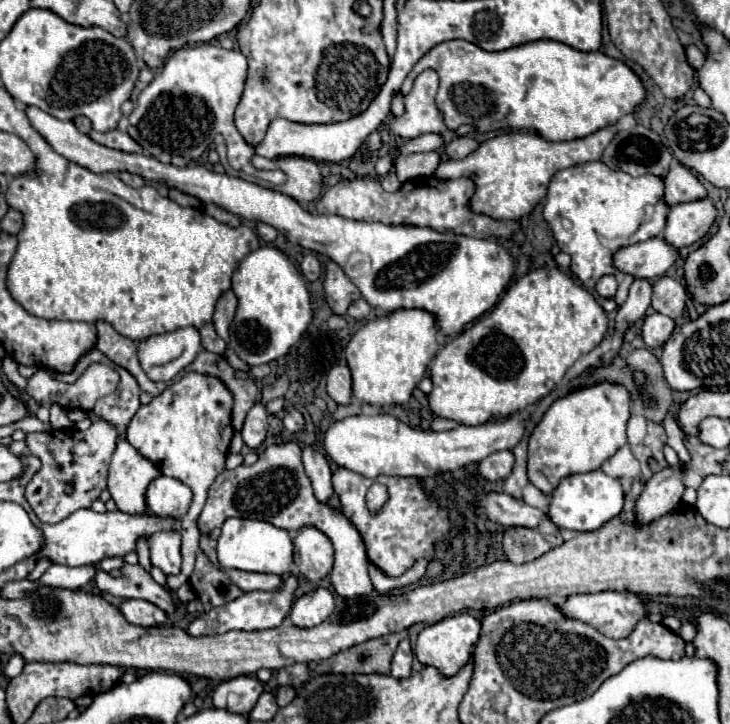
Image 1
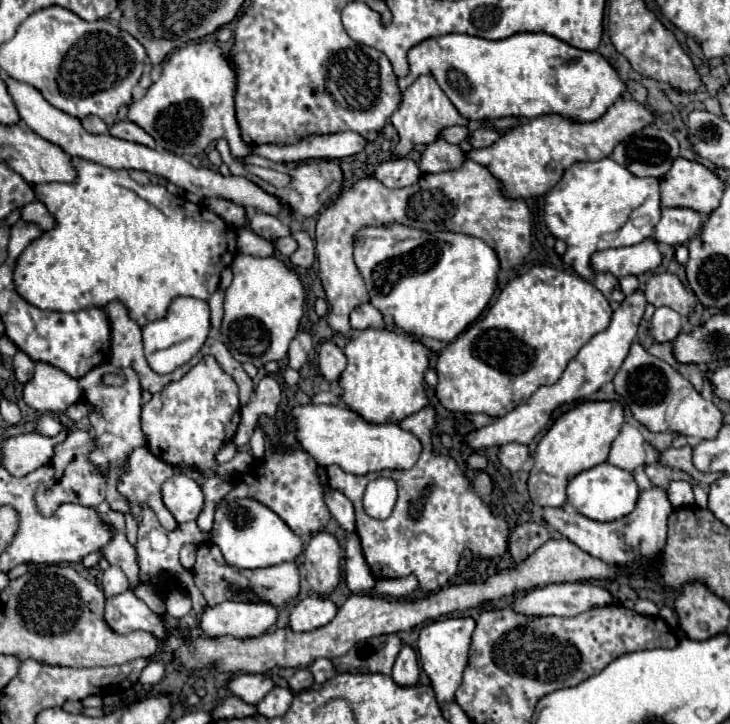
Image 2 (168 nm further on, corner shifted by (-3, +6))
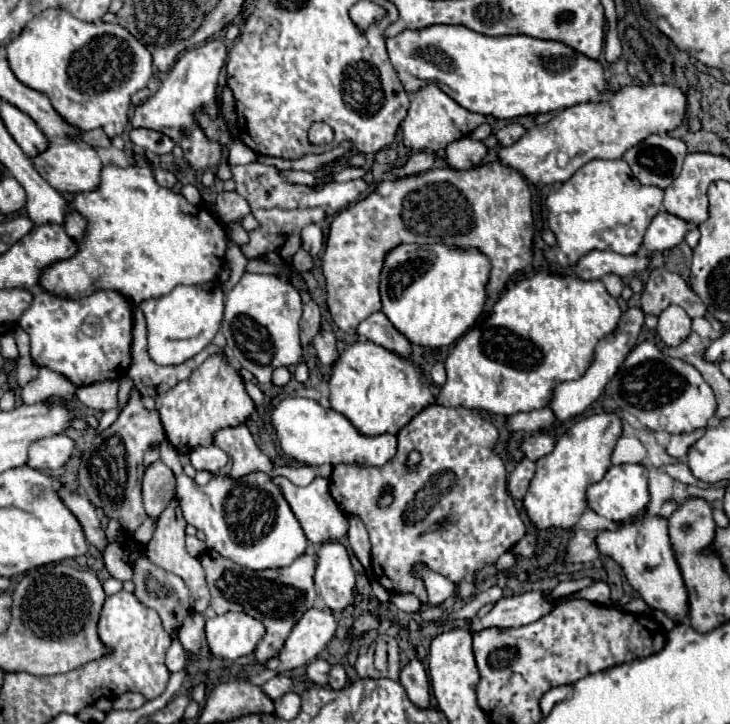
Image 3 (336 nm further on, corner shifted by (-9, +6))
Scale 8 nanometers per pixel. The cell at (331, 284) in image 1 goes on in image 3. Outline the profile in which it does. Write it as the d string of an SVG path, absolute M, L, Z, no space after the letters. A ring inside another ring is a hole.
M486 162L470 170L452 168L432 168L424 174L398 178L392 182L382 182L364 200L338 212L330 224L326 250L322 256L322 270L326 278L326 304L332 320L348 334L356 334L356 326L370 314L380 310L380 272L384 258L390 250L400 244L444 244L450 248L478 248L490 260L490 280L486 284L488 296L498 296L504 290L512 274L520 272L532 262L532 196L530 188L518 170L504 166L502 162Z

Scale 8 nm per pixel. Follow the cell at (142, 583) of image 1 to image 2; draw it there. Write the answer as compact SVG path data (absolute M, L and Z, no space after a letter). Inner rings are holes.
M112 528L112 530L114 530L112 542L102 548L104 558L106 558L110 564L118 566L118 568L126 574L126 578L128 578L128 582L130 582L130 588L136 588L136 586L142 584L136 548L126 540L126 534L124 534L124 532L118 532L116 528Z

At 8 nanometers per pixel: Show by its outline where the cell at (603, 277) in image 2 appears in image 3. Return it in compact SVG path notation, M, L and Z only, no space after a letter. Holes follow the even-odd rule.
M608 274L608 276L602 278L602 282L604 282L606 290L608 290L614 298L620 296L620 292L622 292L622 288L624 288L624 282L622 282L620 276L616 276L616 274Z

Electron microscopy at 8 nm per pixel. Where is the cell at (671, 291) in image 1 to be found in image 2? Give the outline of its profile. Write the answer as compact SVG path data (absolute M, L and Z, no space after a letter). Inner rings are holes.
M664 272L664 274L654 274L648 282L646 282L646 298L650 304L654 304L656 308L660 306L668 306L672 310L676 310L680 316L688 316L692 314L694 306L696 306L696 296L692 290L688 290L680 278L676 274Z

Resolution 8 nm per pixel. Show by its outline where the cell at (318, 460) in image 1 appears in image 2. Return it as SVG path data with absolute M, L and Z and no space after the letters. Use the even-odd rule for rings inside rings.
M318 466L316 474L318 474L320 484L324 488L324 500L326 500L326 506L330 508L332 516L338 520L338 524L346 532L354 532L354 506L352 506L352 502L340 490L336 490L336 488L330 486L326 470L322 466Z

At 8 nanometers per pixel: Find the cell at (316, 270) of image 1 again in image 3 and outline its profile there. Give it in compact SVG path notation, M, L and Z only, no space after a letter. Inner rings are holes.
M310 224L302 230L302 248L308 250L312 256L316 256L324 246L324 232L320 226Z

